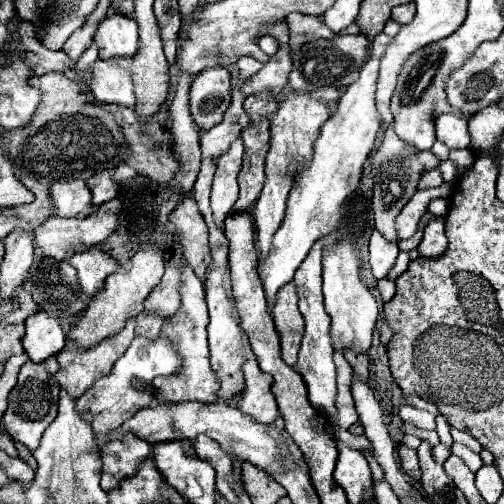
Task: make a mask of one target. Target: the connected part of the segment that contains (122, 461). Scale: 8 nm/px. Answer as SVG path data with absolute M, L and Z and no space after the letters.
M124 434L122 440L114 440L112 444L104 444L100 448L102 490L110 492L120 484L120 480L132 476L138 468L138 462L148 454L150 454L150 444L130 434Z

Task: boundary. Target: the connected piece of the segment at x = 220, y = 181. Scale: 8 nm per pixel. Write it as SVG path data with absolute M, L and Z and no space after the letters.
M238 138L232 144L232 148L218 160L210 206L214 212L214 222L220 230L224 228L226 214L232 210L234 202L238 200L238 172L242 166L242 154L244 154L244 148L242 148L242 140Z

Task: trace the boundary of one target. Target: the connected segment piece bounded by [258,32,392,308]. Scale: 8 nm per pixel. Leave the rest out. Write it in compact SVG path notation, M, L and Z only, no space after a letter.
M384 32L378 34L372 42L372 56L366 62L366 66L360 72L360 78L346 88L342 94L336 112L328 118L328 122L322 126L320 138L314 146L314 156L310 166L296 178L296 186L290 192L286 218L280 226L280 230L274 234L272 252L268 258L260 260L258 274L264 284L268 308L274 306L276 292L288 284L294 278L296 268L302 264L306 254L310 252L312 244L326 236L328 232L338 228L340 220L340 206L342 202L356 190L362 174L362 166L374 146L376 132L380 128L380 116L376 110L376 82L378 82L378 68L380 58L386 52L386 46L392 42L390 36Z

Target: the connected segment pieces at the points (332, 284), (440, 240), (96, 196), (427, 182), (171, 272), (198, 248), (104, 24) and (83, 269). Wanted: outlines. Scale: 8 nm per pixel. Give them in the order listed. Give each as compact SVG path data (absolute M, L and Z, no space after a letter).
M338 242L324 252L324 306L332 320L330 338L334 350L352 350L356 354L366 354L372 344L374 326L378 322L378 302L372 292L362 284L358 276L358 256L352 244Z
M432 218L424 228L424 238L418 246L420 256L434 258L446 250L446 236L444 236L444 218Z
M104 170L94 174L88 180L88 186L92 188L92 202L94 204L104 204L106 200L112 200L118 194L120 184L112 180L112 170Z
M434 168L434 170L430 170L430 172L426 172L422 178L420 178L420 182L418 182L418 190L426 190L426 188L436 188L436 186L440 186L444 180L442 180L442 176L440 176L440 172Z
M166 268L162 282L150 292L146 298L144 310L146 312L156 312L160 316L172 316L178 310L180 296L178 296L178 268Z
M186 194L186 198L170 212L170 222L174 224L186 262L194 268L200 280L206 280L206 270L210 266L210 248L208 248L208 226L198 212L196 200Z
M120 12L106 14L94 34L100 58L108 60L114 56L134 56L138 50L138 26L132 18Z
M98 248L74 254L68 258L68 262L78 270L80 286L88 296L96 296L104 288L104 282L110 274L122 272L122 266Z

